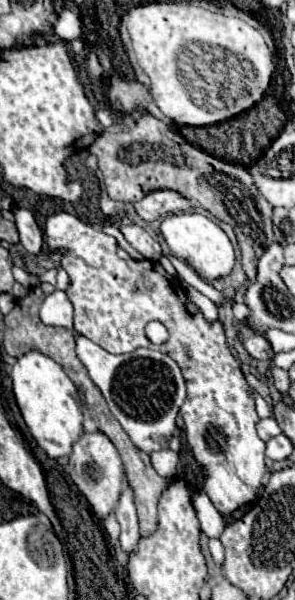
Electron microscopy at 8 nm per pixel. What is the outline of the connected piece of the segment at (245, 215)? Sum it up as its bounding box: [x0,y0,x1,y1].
[88,114,274,280]

